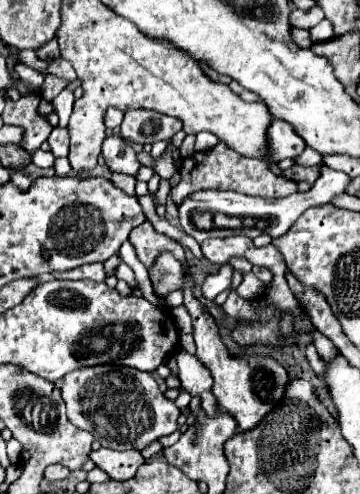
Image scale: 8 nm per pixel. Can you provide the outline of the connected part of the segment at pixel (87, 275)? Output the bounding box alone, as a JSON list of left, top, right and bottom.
[52,263,106,281]

